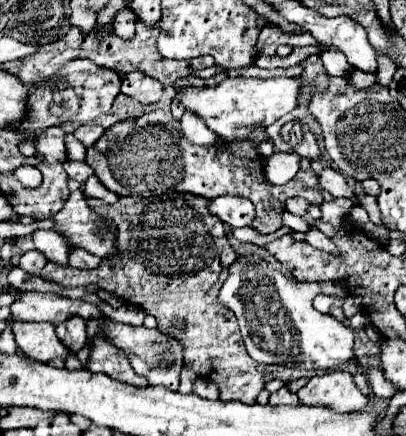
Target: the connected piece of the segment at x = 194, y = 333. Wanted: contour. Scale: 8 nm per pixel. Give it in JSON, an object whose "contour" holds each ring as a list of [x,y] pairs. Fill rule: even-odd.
{"contour":[[[196,194],[118,198],[118,202],[106,206],[106,212],[102,200],[86,198],[86,202],[92,212],[116,222],[116,246],[120,246],[120,254],[116,254],[116,258],[104,258],[94,270],[60,266],[58,262],[48,260],[40,274],[42,278],[62,286],[96,284],[152,314],[158,320],[160,330],[184,344],[184,364],[198,376],[210,378],[218,386],[222,400],[256,404],[256,398],[264,388],[264,374],[272,374],[282,382],[318,374],[292,366],[264,366],[248,356],[236,316],[216,302],[216,294],[226,280],[228,266],[236,260],[236,252],[228,242],[224,224],[208,210],[210,200]],[[174,320],[186,322],[186,328],[174,328]]]}

